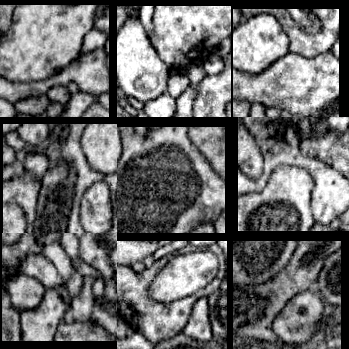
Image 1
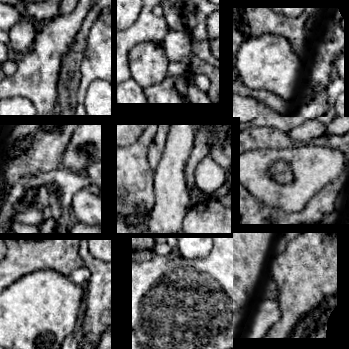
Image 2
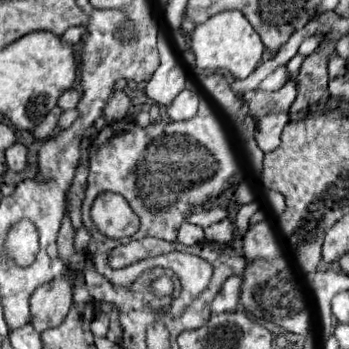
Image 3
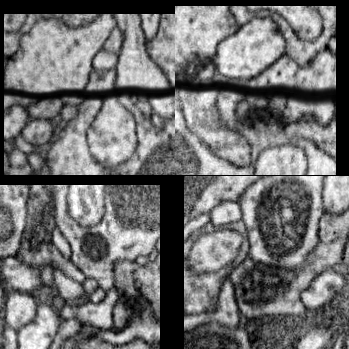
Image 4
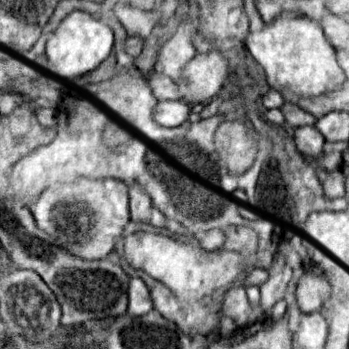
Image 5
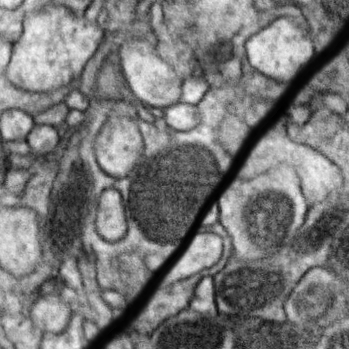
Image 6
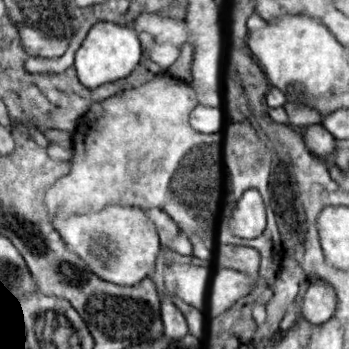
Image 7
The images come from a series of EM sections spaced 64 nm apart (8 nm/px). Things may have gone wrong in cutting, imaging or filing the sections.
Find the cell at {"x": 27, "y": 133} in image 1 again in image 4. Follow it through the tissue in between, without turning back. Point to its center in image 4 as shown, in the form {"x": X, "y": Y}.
{"x": 38, "y": 133}

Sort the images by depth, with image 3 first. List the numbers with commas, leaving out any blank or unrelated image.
3, 2, 7, 5, 6, 1, 4

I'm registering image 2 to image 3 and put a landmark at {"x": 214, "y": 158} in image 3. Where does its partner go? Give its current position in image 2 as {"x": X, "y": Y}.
{"x": 229, "y": 301}

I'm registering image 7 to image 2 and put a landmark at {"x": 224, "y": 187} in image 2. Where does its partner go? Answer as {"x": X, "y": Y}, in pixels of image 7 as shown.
{"x": 146, "y": 61}

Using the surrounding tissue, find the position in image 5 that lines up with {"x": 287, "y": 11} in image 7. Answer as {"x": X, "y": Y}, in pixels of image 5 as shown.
{"x": 287, "y": 14}

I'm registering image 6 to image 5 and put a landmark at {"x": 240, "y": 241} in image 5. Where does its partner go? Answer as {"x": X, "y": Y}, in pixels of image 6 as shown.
{"x": 129, "y": 263}

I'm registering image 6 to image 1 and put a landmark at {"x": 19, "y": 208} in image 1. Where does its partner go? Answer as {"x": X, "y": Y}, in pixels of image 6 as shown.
{"x": 29, "y": 212}

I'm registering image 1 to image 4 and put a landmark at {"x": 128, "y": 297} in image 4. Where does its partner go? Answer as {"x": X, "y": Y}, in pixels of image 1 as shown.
{"x": 125, "y": 305}

